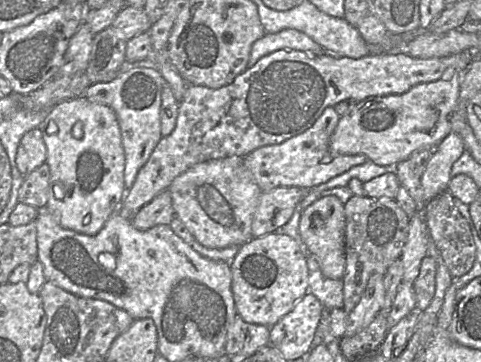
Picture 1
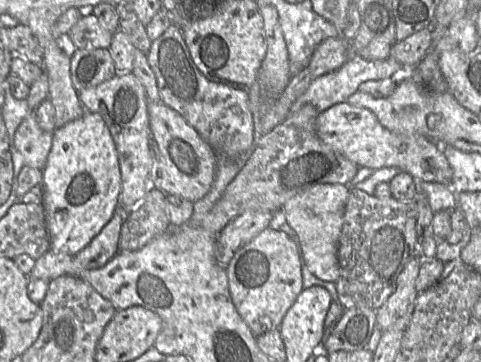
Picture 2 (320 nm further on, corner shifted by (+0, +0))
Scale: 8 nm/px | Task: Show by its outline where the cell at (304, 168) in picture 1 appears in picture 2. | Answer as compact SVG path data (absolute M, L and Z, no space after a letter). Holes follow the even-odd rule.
M337 103L321 112L316 120L316 133L320 140L341 153L359 167L380 169L396 167L409 173L415 180L450 185L453 169L434 141L421 135L403 135L385 128L370 110Z

